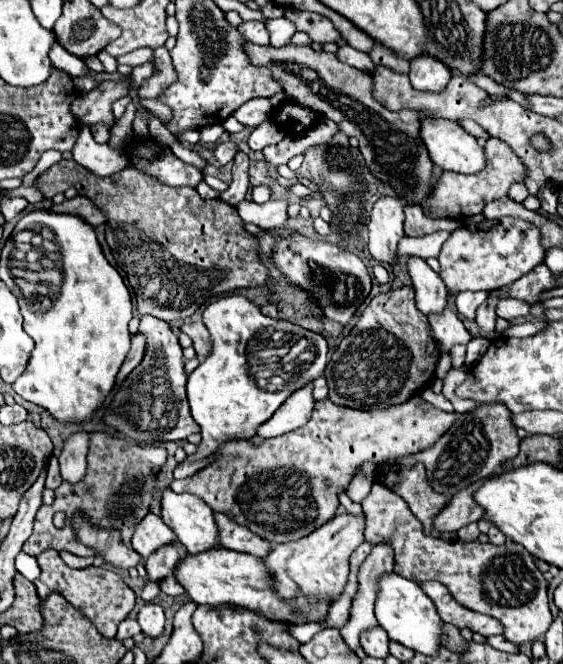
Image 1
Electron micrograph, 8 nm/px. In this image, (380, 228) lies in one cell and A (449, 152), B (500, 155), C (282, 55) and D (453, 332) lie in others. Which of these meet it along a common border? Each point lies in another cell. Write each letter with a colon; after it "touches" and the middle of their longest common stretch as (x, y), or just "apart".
A: apart
B: apart
C: touches (399, 199)
D: apart

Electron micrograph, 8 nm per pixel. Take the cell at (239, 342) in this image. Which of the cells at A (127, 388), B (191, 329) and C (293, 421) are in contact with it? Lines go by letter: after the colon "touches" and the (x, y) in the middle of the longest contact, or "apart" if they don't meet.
A: touches (189, 406)
B: touches (210, 338)
C: touches (281, 404)

